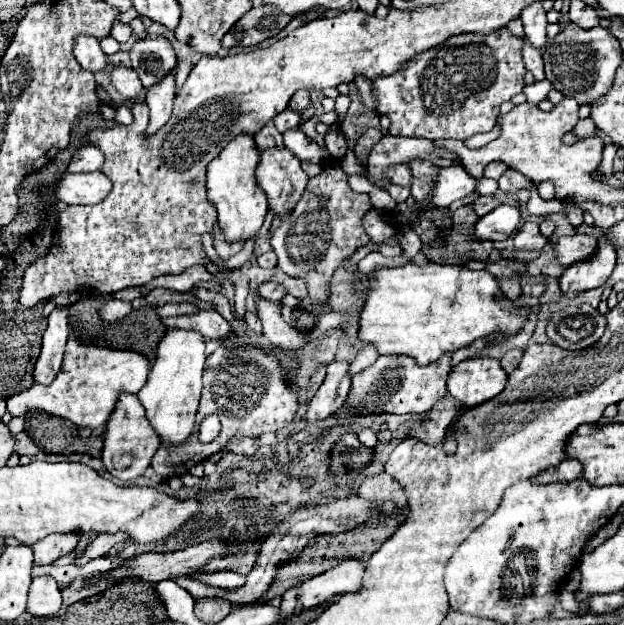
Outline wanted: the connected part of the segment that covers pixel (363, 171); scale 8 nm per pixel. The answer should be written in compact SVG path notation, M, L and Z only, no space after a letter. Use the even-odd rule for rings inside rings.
M348 146L345 156L340 159L339 162L342 170L347 175L365 175L365 177L368 178L367 163L361 165L361 163L357 161L353 146Z

